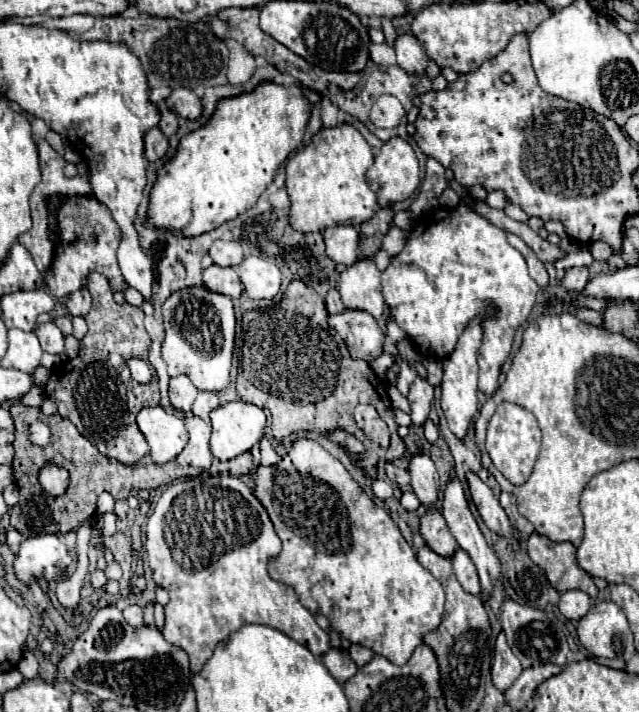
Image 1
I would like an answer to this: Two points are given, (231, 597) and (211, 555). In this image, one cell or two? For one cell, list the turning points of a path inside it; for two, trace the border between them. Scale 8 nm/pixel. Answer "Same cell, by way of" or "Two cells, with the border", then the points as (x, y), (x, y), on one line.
Same cell, by way of (220, 575)

